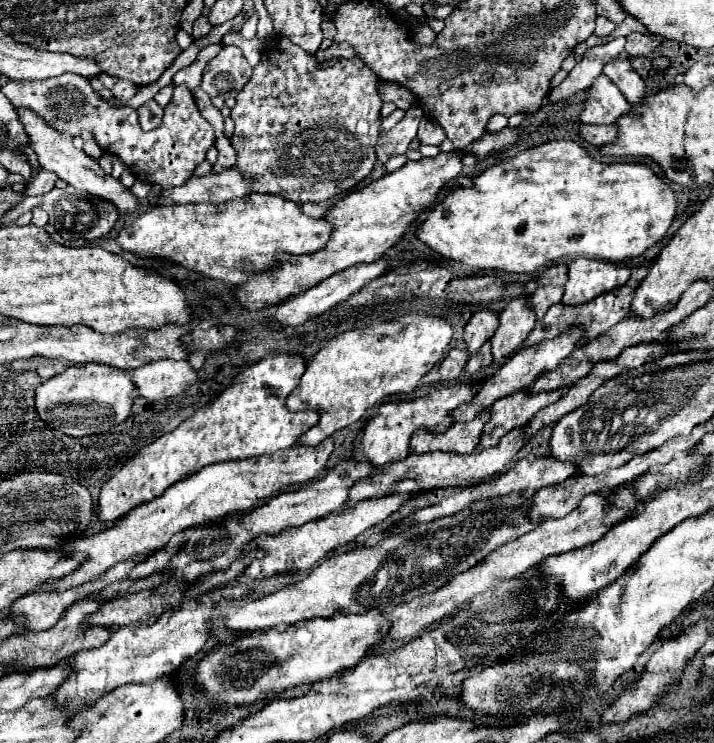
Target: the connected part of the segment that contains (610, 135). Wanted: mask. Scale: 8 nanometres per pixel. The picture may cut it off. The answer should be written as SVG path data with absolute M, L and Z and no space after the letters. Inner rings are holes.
M581 124L579 126L579 136L593 144L593 146L603 146L603 144L611 144L617 140L617 126L609 124L609 126L589 126L589 124Z

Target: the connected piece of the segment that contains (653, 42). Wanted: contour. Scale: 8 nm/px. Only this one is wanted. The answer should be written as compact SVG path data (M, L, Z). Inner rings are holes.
M635 32L635 42L627 42L625 50L631 58L641 58L641 56L649 56L649 54L657 52L657 48L661 48L661 44L663 44L663 38L659 38L659 36Z

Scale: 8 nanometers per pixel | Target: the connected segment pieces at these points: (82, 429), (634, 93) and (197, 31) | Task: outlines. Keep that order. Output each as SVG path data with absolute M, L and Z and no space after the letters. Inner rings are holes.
M87 362L65 368L61 374L43 380L35 388L35 410L37 418L51 424L57 430L73 438L89 436L95 428L105 428L105 432L131 416L133 392L135 386L131 382L131 374L111 368L107 364Z
M619 56L607 62L607 66L603 68L603 74L615 82L615 86L623 92L629 104L637 104L645 98L645 82L633 70L631 62L625 56Z
M199 16L197 20L195 20L195 24L193 24L193 36L195 38L203 38L203 36L207 36L209 32L211 32L211 24L209 24L209 20L207 20L207 16Z

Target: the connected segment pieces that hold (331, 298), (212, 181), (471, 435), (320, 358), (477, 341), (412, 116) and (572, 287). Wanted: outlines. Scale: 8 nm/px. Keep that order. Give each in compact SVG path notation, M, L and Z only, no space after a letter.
M379 260L379 262L375 262L375 264L355 264L353 268L347 268L347 270L339 272L339 274L327 278L325 282L313 286L313 288L307 290L305 294L297 296L297 298L291 298L289 302L283 302L283 304L275 310L273 320L279 324L279 328L285 328L285 326L299 326L299 324L311 320L311 318L317 318L317 316L325 314L327 310L333 310L339 302L345 302L351 294L359 292L371 278L377 278L379 274L383 274L385 268L387 268L387 264L385 264L383 260Z
M227 168L221 174L207 174L207 176L193 176L183 186L171 188L161 192L163 198L171 200L173 204L197 204L197 202L227 202L231 198L241 198L251 192L253 182L239 174L235 168Z
M489 410L479 412L471 422L455 422L443 434L433 436L431 450L443 450L453 454L471 454L479 444L483 426L489 422Z
M407 314L367 328L347 330L331 338L307 364L299 386L289 394L289 410L323 412L317 426L301 436L301 444L317 446L333 432L357 422L367 408L387 396L411 394L419 380L445 358L453 326L441 316Z
M487 308L477 310L471 316L471 320L467 322L465 336L463 336L469 352L477 352L479 346L483 346L483 342L487 342L495 334L497 324L499 324L499 320L493 310L487 310Z
M411 108L407 110L405 118L401 122L397 122L389 132L381 132L379 142L377 142L377 158L379 162L387 162L391 156L399 156L405 154L411 140L417 136L417 126L419 120L423 118L423 110Z
M575 258L569 264L569 280L565 284L563 304L579 306L599 294L615 290L629 280L631 272L591 272L589 258Z

